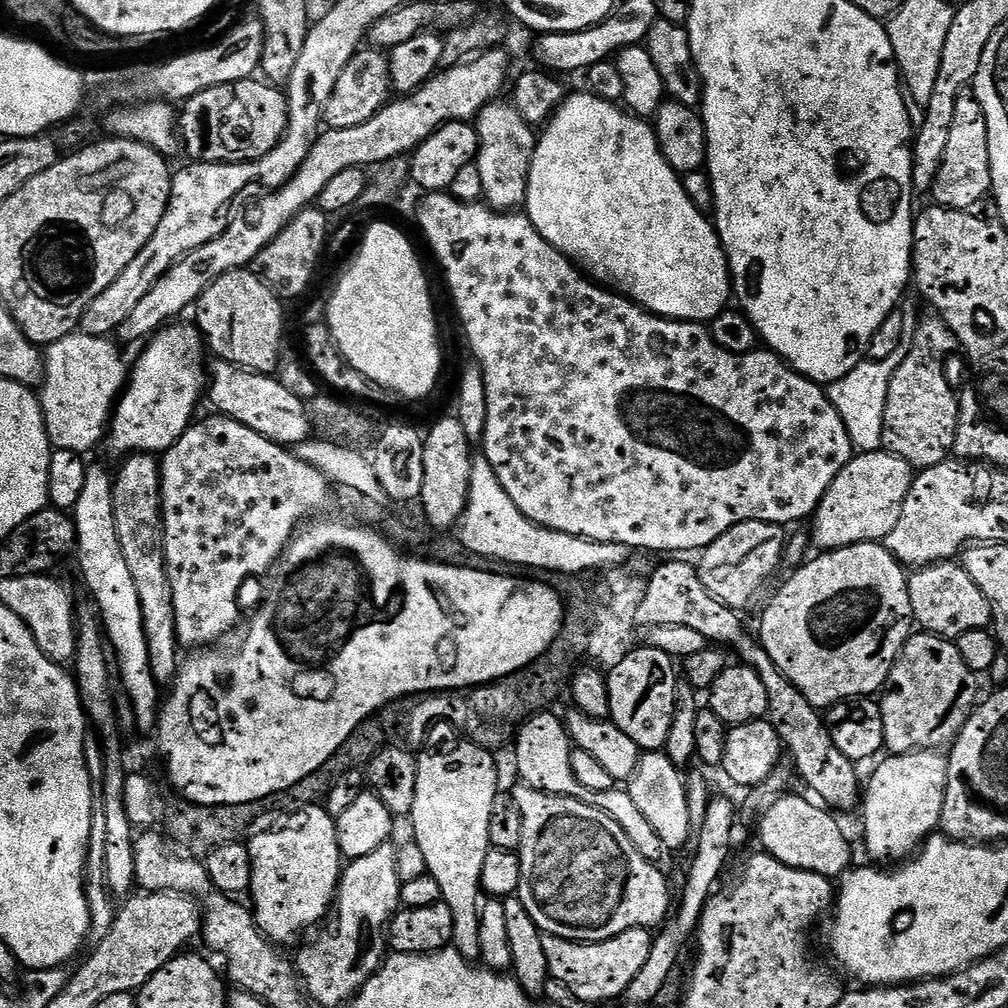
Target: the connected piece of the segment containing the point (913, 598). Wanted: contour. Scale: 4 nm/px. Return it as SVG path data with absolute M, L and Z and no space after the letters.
M959 562L927 564L925 568L915 569L908 576L908 593L912 619L920 632L929 632L931 636L942 636L955 642L970 630L987 629L991 625L990 602L986 602L982 590L974 586L970 574L966 574Z

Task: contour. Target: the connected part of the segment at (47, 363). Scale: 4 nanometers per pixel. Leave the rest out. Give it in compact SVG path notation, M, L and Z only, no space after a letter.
M79 330L71 332L66 338L58 338L58 342L47 345L46 351L43 353L44 357L44 379L42 387L39 389L38 395L40 398L40 408L44 412L44 425L48 431L48 441L52 444L53 449L61 448L62 450L70 450L71 452L79 452L81 454L88 454L91 448L96 448L100 444L100 439L105 439L106 433L110 428L110 421L114 415L114 405L121 392L126 387L126 364L124 368L124 360L120 357L121 349L106 336L91 336Z

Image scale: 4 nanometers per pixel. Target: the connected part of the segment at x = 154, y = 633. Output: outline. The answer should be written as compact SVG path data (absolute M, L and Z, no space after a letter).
M137 452L125 460L128 461L121 466L120 473L115 473L112 481L114 526L118 530L118 546L122 546L122 555L126 557L126 566L130 566L130 575L134 577L134 587L138 590L138 600L142 602L142 620L150 650L150 668L157 682L171 682L180 671L182 645L176 639L174 594L170 590L164 553L161 461L147 452Z

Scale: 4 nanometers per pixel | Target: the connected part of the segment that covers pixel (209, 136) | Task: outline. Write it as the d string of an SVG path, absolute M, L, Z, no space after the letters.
M260 78L239 80L233 84L202 90L183 101L178 112L178 136L182 141L182 152L184 148L189 161L202 164L249 164L252 160L261 160L270 154L270 150L274 150L274 146L278 146L287 129L287 95L277 85Z

